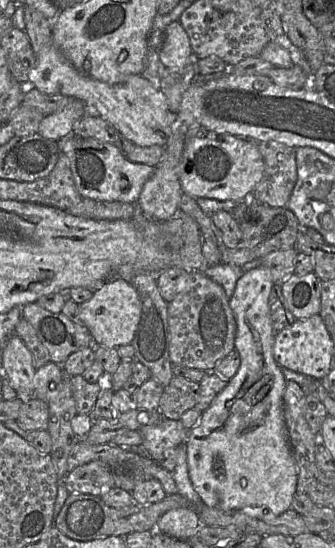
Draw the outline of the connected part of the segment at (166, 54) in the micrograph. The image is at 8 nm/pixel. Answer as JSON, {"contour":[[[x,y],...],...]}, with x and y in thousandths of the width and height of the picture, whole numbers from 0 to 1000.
{"contour":[[[537,38],[510,40],[496,49],[490,73],[475,89],[475,106],[499,126],[534,126],[594,109],[567,84],[564,68]]]}

